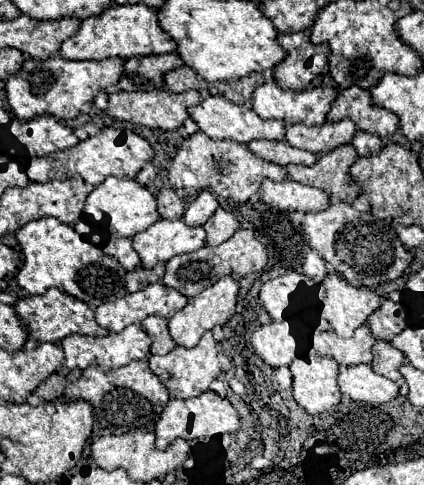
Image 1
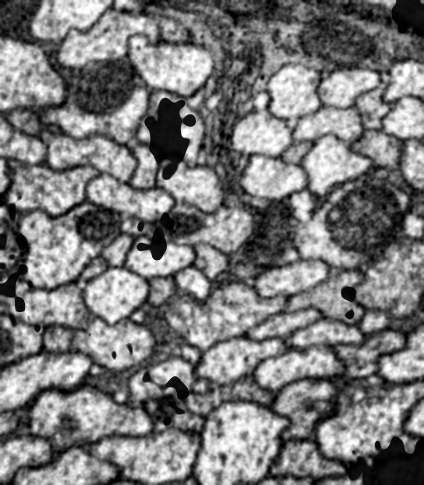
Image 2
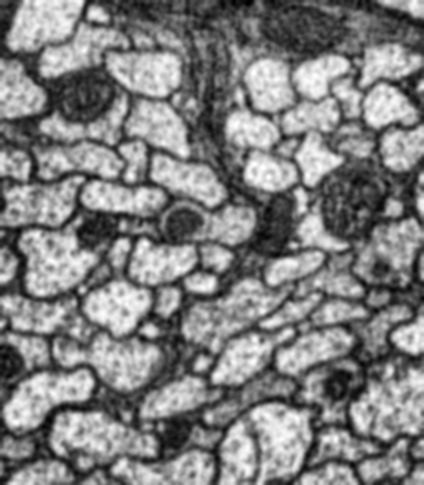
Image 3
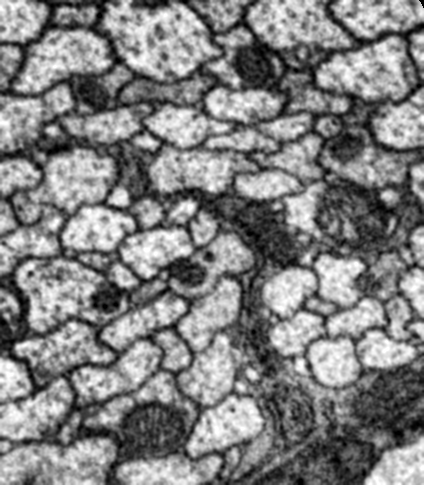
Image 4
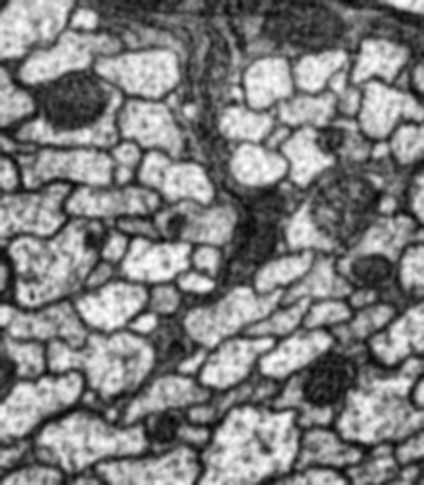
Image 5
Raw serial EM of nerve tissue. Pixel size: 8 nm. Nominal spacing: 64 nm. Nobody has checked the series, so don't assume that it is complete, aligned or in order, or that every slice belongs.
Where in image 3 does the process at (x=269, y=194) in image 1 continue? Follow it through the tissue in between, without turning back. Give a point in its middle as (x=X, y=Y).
(x=301, y=265)

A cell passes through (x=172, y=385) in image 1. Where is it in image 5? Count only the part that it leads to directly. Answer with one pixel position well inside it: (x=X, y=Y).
(x=154, y=125)

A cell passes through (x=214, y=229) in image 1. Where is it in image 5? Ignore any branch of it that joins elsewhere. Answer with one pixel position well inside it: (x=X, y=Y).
(x=208, y=260)

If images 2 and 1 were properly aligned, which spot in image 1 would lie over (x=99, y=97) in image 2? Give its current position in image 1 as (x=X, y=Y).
(x=118, y=401)

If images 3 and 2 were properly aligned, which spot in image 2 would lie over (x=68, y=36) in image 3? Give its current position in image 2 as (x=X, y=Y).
(x=90, y=25)

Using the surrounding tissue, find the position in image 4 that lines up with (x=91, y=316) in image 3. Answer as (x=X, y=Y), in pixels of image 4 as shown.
(x=70, y=226)

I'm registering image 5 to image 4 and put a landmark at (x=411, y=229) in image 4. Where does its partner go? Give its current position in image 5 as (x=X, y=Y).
(x=398, y=167)

